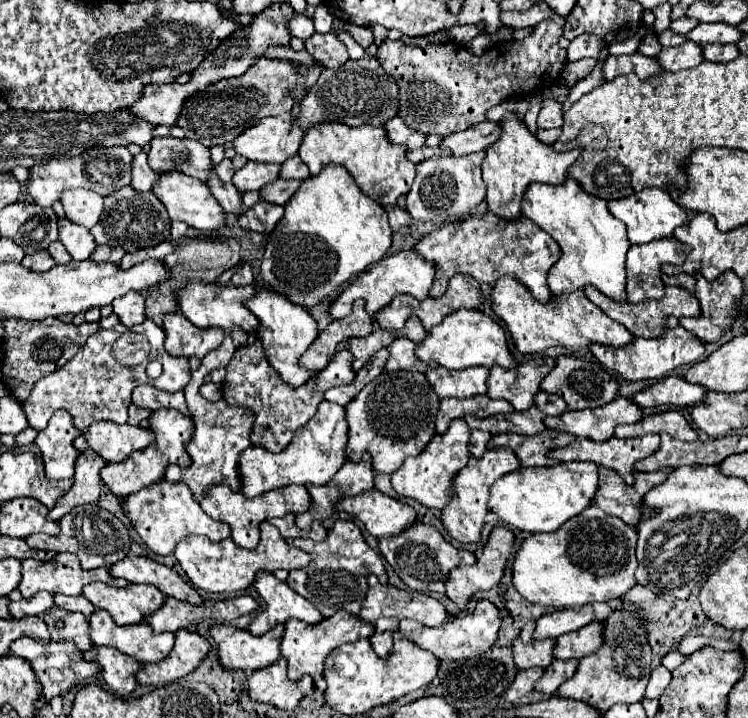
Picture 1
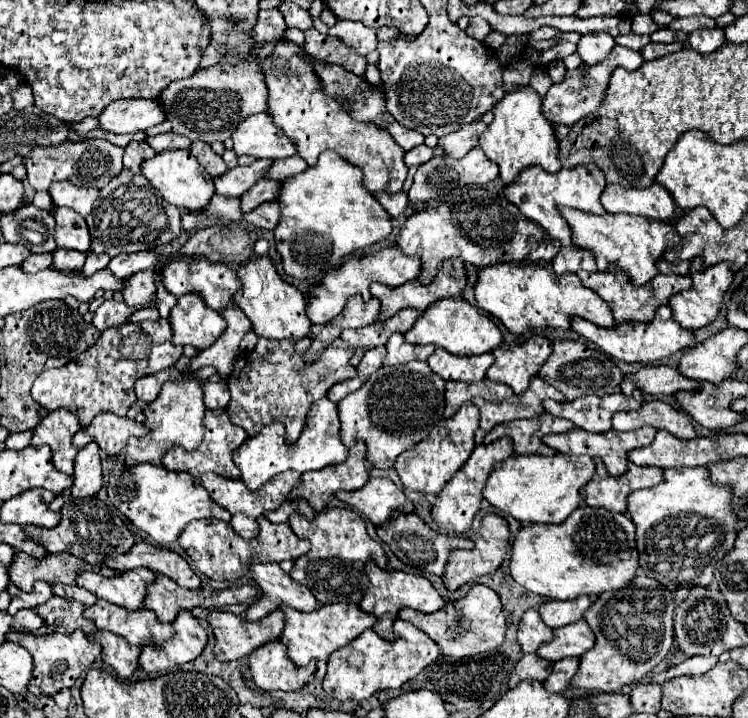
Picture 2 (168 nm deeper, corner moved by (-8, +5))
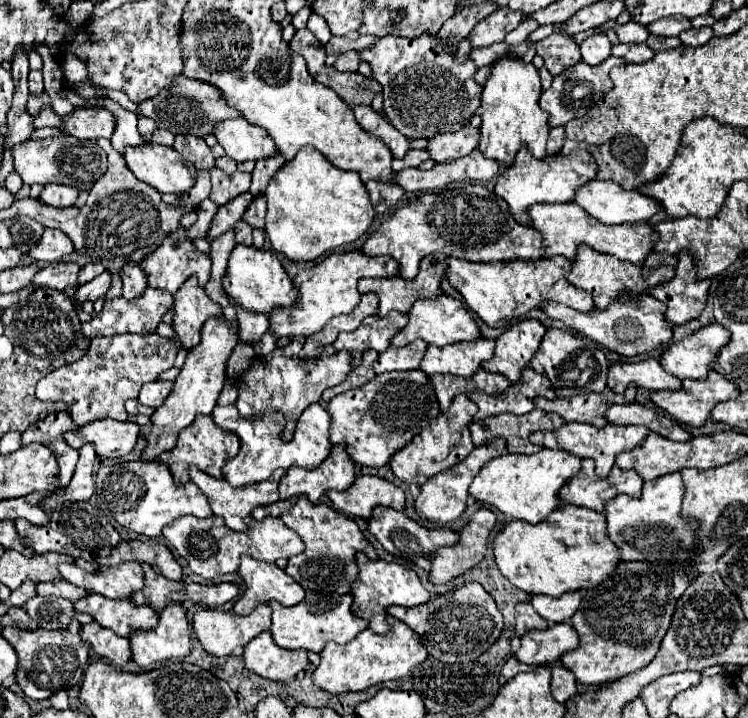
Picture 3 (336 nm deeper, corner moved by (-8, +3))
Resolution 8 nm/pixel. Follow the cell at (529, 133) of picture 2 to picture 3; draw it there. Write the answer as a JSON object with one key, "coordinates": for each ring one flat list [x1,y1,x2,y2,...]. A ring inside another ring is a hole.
{"coordinates":[[512,52,498,56,490,68,490,76,482,90,482,126,480,126,480,144,478,148,492,160,504,162,510,166,514,162,520,146,528,146,532,156,546,158,546,140,548,140,548,114,538,106,542,94,538,68,534,64,524,64]]}

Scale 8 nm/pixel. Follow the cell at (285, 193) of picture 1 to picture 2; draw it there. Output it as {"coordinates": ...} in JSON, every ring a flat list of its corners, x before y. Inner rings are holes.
{"coordinates":[[270,178,260,180,258,184,254,184,254,188,250,188,242,196,242,212,250,212,252,208,256,208,256,206,260,206,264,202,278,200,280,188,282,188,282,182,278,182,278,180,270,180]]}

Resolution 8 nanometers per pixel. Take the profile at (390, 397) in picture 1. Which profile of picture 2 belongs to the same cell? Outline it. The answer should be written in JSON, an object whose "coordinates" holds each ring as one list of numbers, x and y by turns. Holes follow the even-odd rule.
{"coordinates":[[426,362,380,368,360,390,338,402,344,444,352,448,356,440,364,440,368,446,368,462,382,470,392,468,404,450,424,440,444,418,444,384]]}

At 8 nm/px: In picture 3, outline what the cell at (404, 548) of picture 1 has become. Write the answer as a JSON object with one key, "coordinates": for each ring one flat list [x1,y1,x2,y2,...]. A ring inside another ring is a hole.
{"coordinates":[[376,506,368,518,368,530,392,556,422,570,430,570,430,560,436,546,432,544,428,530,404,512]]}

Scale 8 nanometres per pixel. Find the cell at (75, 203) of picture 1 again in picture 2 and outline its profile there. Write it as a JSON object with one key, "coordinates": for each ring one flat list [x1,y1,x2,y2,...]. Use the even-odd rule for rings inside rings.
{"coordinates":[[56,182,50,188,50,196,56,206,68,206,86,218,92,212,94,202,100,198,100,190,88,186,80,188,68,182]]}

